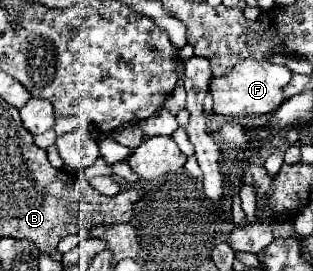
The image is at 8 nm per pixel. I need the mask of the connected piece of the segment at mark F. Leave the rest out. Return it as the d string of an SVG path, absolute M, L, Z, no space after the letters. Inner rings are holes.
M245 59L239 61L225 77L215 77L209 85L213 95L213 113L227 119L235 117L257 117L273 113L281 105L281 89L289 83L291 71L285 65L275 65L269 61Z

